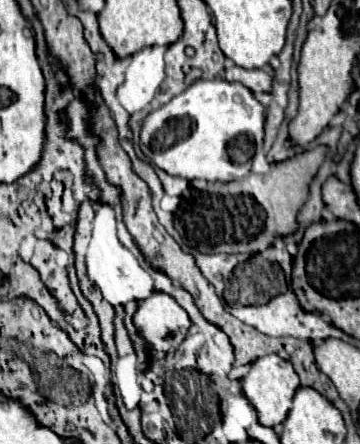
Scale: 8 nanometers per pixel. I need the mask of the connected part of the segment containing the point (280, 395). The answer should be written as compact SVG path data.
M278 354L258 358L254 362L254 366L250 368L250 372L242 378L244 396L256 408L260 424L262 426L272 426L272 428L280 426L288 418L288 412L292 410L292 398L294 398L298 388L300 388L300 376L296 374L292 362L280 358Z

